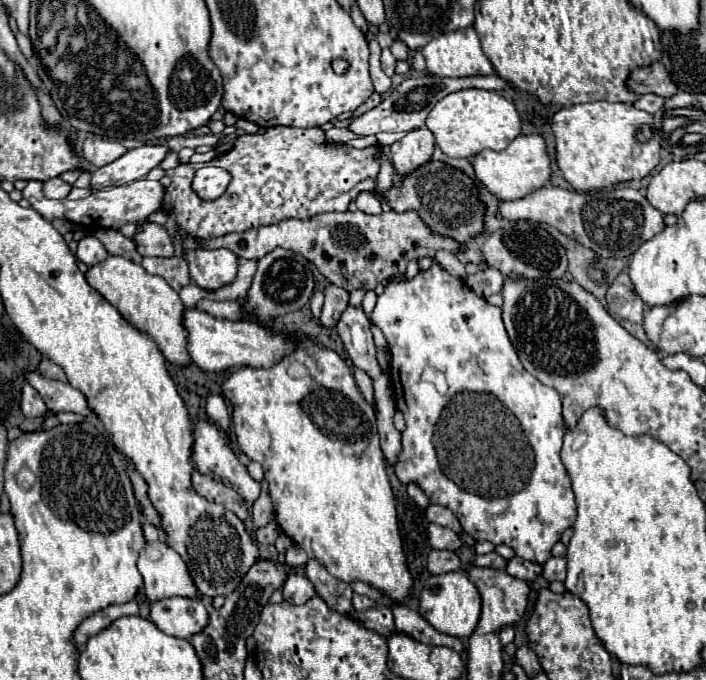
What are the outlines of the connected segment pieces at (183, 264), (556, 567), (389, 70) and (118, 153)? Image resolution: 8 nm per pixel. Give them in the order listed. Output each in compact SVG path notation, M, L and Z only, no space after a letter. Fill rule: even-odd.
M144 257L140 261L140 265L152 273L152 275L160 275L162 279L166 279L166 283L174 289L180 291L182 287L186 287L190 283L190 275L188 275L188 261L184 257L170 257L170 259L158 259L158 257Z
M550 557L544 563L544 579L548 581L564 581L566 579L566 559L564 557Z
M382 49L380 61L382 61L382 71L384 71L388 77L392 77L392 75L394 75L394 67L396 67L396 59L394 59L394 55L390 53L390 49Z
M102 136L88 137L84 141L84 159L96 167L108 165L122 157L126 153L126 147L118 140L108 139Z

